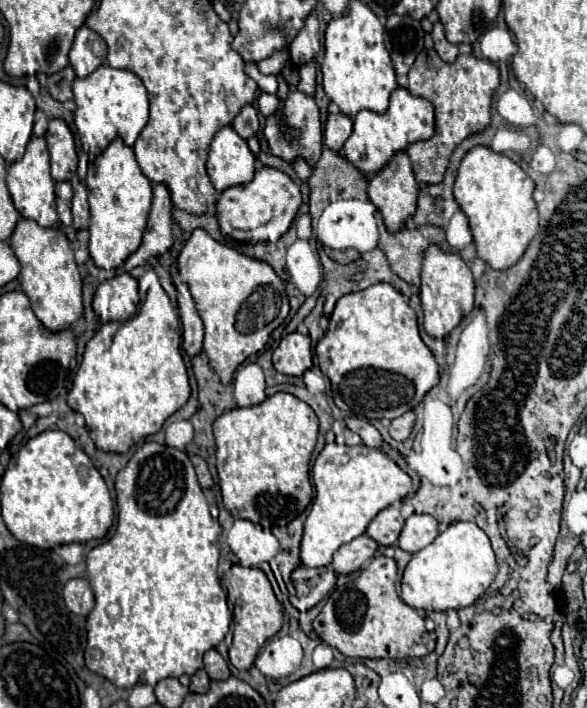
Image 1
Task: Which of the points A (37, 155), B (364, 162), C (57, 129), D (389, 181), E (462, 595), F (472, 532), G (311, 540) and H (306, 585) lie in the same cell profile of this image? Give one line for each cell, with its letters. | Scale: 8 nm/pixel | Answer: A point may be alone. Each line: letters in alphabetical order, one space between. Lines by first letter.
A
B
C
D
E F
G
H

